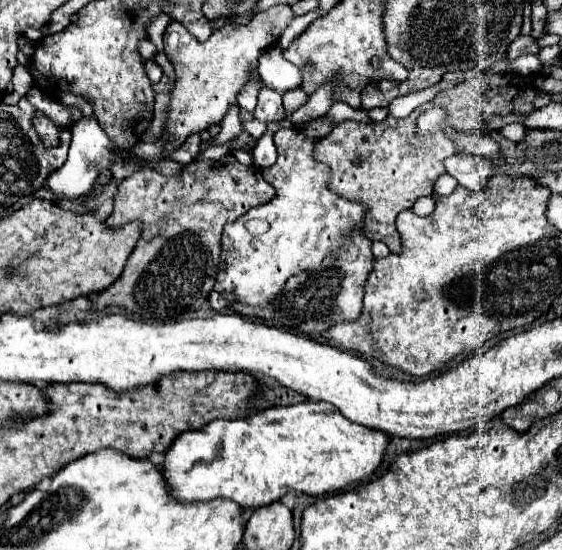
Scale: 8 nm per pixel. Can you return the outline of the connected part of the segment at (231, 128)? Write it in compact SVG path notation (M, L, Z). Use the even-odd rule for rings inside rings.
M232 106L232 108L230 108L230 114L224 116L224 120L222 120L222 130L220 130L216 136L212 136L210 142L204 142L204 144L202 144L200 154L202 154L208 146L212 146L212 144L228 144L228 142L236 140L240 134L242 134L240 108L238 108L238 106Z

